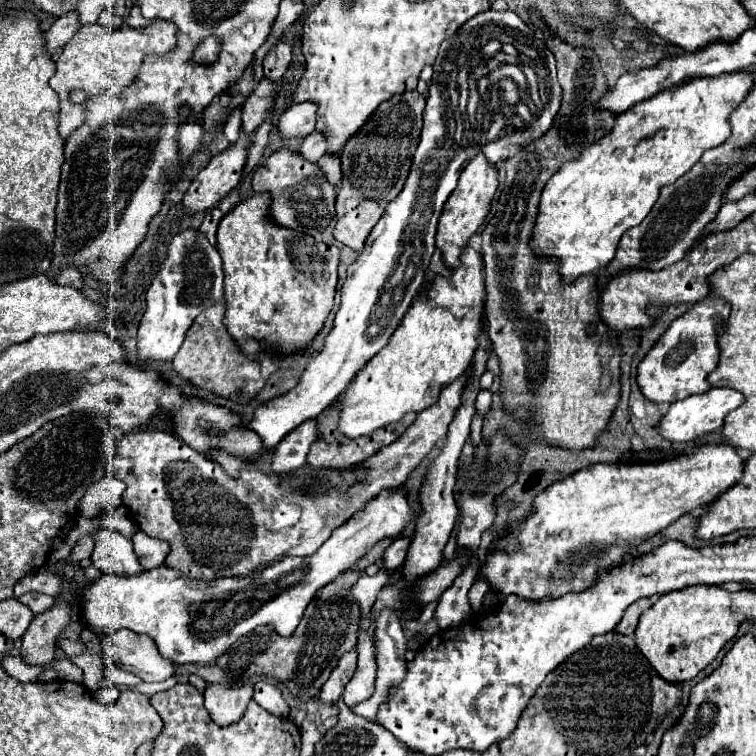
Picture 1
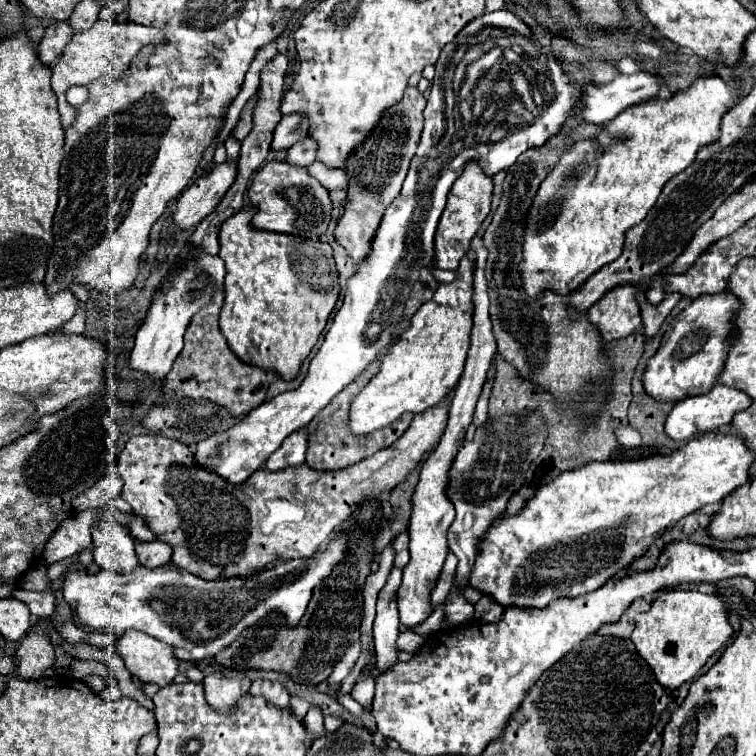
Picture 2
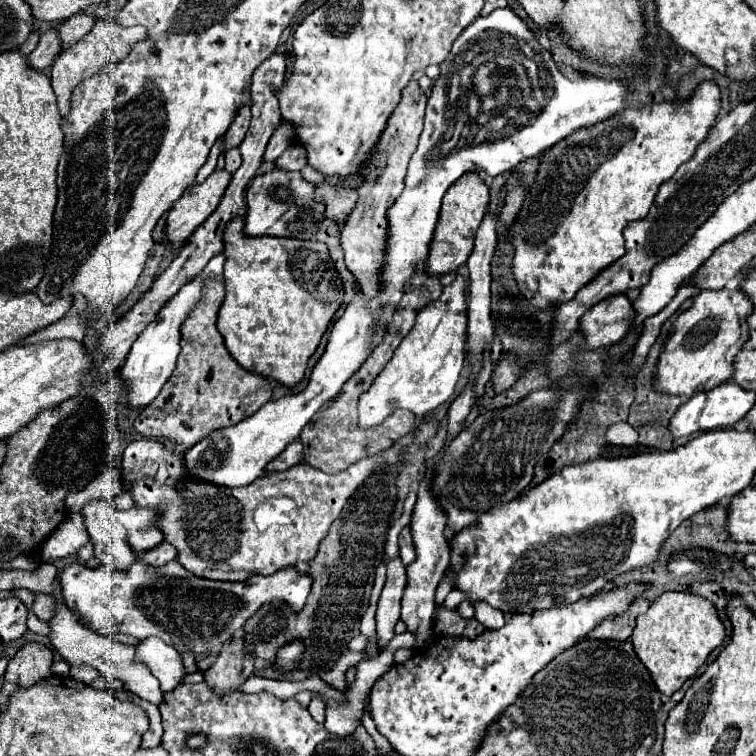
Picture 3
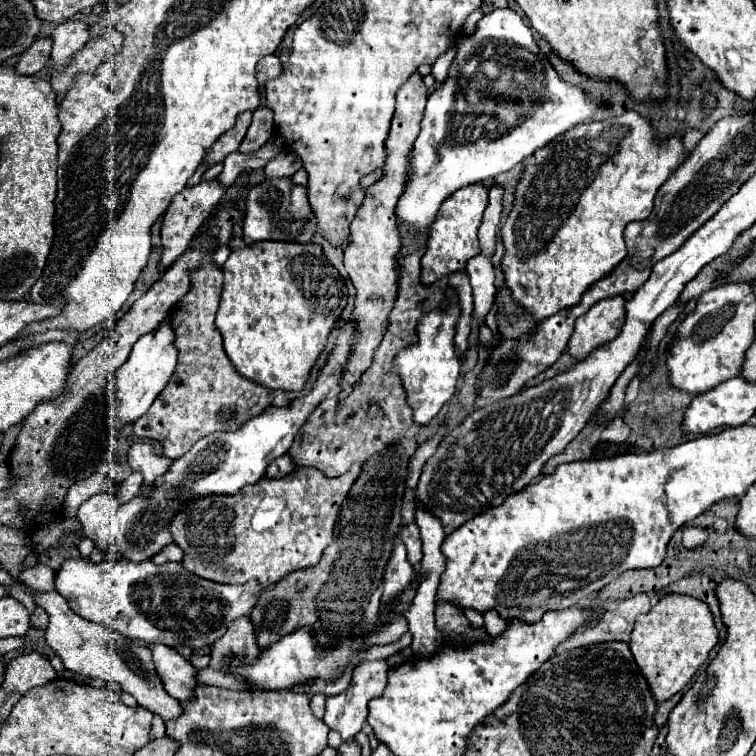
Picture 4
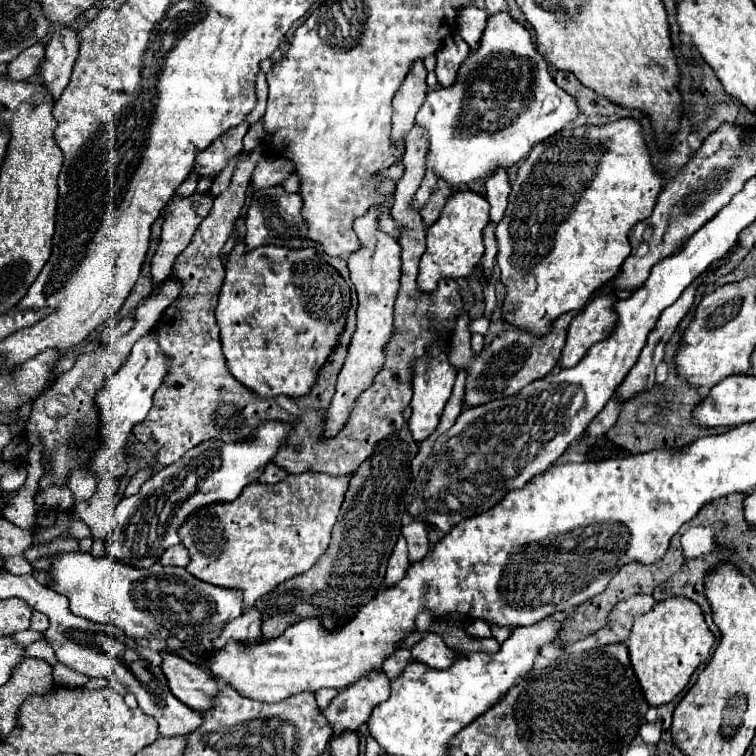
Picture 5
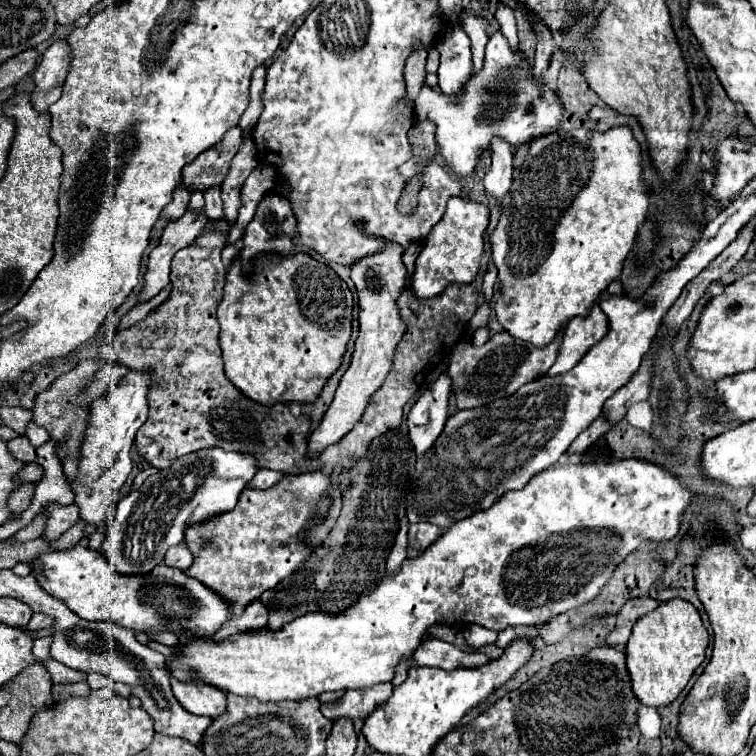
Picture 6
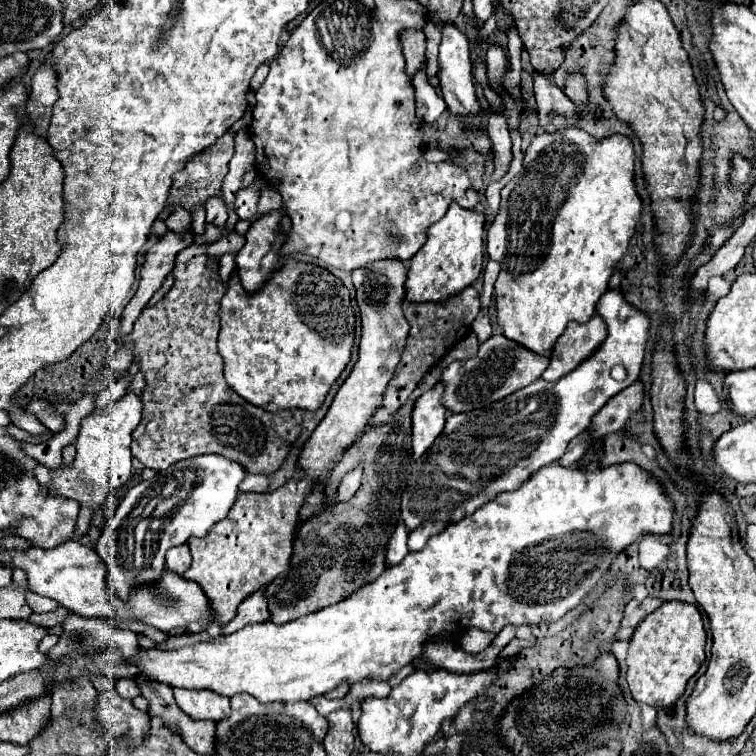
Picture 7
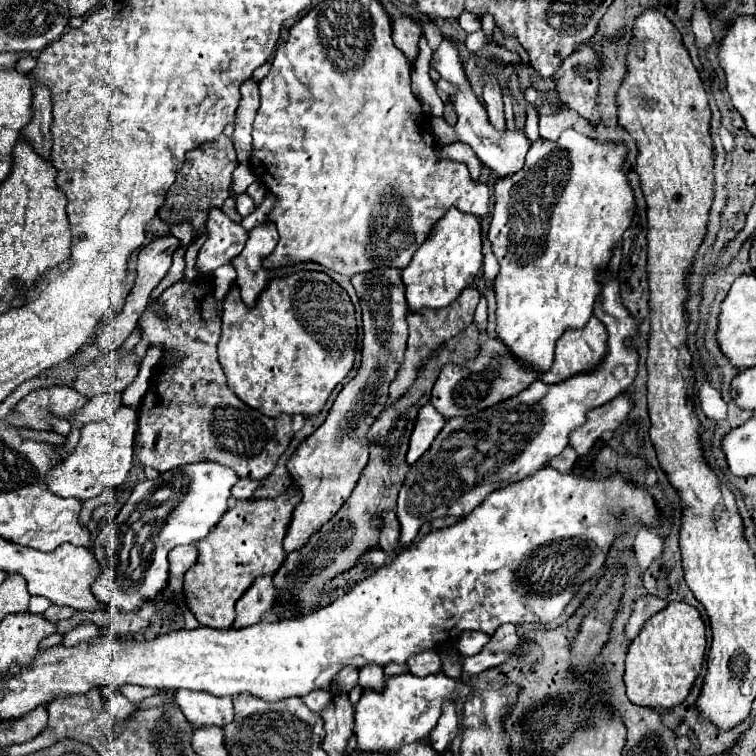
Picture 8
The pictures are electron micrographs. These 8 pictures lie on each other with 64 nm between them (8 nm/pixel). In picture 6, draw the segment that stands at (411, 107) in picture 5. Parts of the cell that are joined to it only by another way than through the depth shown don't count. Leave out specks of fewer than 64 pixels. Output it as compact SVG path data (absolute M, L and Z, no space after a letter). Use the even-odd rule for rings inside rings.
M416 48L416 52L412 52L412 56L408 56L408 64L404 68L404 78L406 78L406 90L408 90L408 98L414 104L416 96L420 94L420 88L426 80L426 48Z

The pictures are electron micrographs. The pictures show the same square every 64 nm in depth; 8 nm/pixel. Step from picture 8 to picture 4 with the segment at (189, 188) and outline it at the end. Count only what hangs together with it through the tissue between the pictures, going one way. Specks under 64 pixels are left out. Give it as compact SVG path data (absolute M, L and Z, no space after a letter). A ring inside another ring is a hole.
M244 112L238 122L234 124L234 128L230 128L228 132L224 132L224 136L220 136L220 140L216 140L216 144L212 144L212 148L208 150L208 156L204 158L204 162L208 166L214 166L214 164L220 164L224 162L224 158L232 152L238 152L240 148L240 142L244 140L244 134L250 126L250 120L252 120L252 112Z

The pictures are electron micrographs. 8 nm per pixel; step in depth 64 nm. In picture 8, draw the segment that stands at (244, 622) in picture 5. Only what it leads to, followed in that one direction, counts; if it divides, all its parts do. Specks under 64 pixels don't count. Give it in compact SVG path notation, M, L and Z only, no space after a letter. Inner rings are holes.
M260 576L252 588L236 602L236 622L234 628L256 624L264 618L268 618L268 608L276 602L276 586L272 584L274 576Z

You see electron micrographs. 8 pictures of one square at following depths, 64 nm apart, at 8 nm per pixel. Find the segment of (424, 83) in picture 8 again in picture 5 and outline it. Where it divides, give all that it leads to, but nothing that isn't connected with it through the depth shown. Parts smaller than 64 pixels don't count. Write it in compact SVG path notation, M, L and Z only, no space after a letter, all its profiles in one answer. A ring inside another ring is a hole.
M506 12L490 16L480 50L476 54L470 54L470 58L464 62L464 66L460 68L458 82L452 88L430 90L422 108L416 114L416 124L422 126L428 134L430 152L426 158L426 178L422 180L422 186L414 196L414 206L420 210L426 204L428 196L436 186L438 176L448 182L448 186L460 186L476 178L486 178L498 166L508 168L522 160L534 144L570 126L576 116L576 100L556 86L550 76L550 68L544 58L536 52L528 30L514 22L512 16ZM478 70L494 70L496 74L504 74L516 84L518 90L526 90L528 104L524 104L518 112L508 112L512 116L510 120L498 120L498 128L494 134L492 126L484 126L484 122L480 122L478 118L468 118L464 112L468 108L466 98L470 96L470 86L478 80Z

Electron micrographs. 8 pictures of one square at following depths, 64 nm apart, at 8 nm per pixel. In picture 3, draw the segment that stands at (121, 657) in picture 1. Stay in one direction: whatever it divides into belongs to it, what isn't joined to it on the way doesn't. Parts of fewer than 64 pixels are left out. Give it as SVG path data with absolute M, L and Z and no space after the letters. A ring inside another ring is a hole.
M146 638L138 644L136 656L148 664L152 674L160 680L164 692L174 692L180 684L184 684L184 662L176 648L168 646L160 638Z

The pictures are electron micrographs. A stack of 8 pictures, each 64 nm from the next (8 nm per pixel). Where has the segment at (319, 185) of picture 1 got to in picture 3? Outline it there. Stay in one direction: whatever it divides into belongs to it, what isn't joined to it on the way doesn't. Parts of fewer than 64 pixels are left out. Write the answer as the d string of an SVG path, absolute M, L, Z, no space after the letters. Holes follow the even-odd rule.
M270 170L268 174L256 176L246 190L246 236L278 236L310 240L324 226L324 204L314 202L314 184L302 180L300 172Z

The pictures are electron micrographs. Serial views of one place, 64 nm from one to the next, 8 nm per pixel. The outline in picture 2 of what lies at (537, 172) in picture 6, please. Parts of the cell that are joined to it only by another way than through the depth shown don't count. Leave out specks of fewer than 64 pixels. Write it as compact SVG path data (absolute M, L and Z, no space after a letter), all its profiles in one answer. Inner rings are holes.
M720 76L698 78L688 90L676 92L670 100L654 98L634 104L620 112L612 122L604 124L598 136L570 144L556 162L556 168L548 170L548 176L540 184L532 208L528 210L522 260L518 264L526 294L534 300L546 290L566 296L580 288L602 266L614 262L622 254L626 230L646 218L646 212L660 196L662 186L672 176L686 170L702 146L718 140L720 120L736 100L738 90L738 84L724 82Z

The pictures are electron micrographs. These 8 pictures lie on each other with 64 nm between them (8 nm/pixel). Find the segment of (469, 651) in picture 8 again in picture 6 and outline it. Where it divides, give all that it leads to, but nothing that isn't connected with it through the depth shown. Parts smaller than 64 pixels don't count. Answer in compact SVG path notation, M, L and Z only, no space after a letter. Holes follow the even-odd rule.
M470 624L464 640L466 640L466 644L472 646L472 648L482 648L482 646L494 644L494 642L496 642L496 636L498 636L498 634L492 632L492 630L480 628L478 624Z

